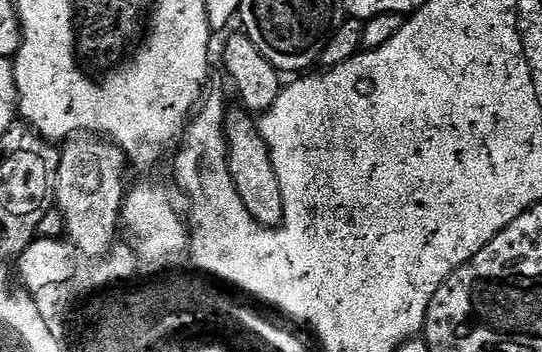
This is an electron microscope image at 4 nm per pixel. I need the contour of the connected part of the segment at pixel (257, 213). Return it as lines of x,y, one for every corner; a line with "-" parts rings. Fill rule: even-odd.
230,109
225,123
225,134
229,143
231,180
239,192
239,200
243,200
247,212
251,212
251,216
260,226
280,227
285,221
283,192
279,188
279,176
275,176
275,168
269,159
267,144
261,140
258,123
244,109

